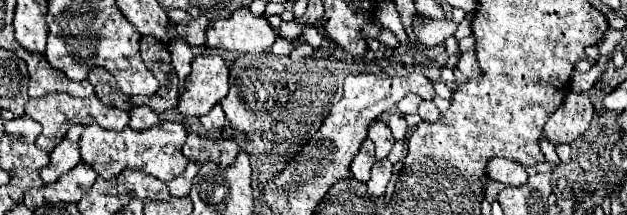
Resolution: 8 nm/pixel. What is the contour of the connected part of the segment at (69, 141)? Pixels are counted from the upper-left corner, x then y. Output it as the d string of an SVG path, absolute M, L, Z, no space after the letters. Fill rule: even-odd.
M70 127L70 131L64 135L62 143L50 153L50 165L40 171L40 177L44 183L54 183L60 175L68 173L80 163L80 151L78 151L78 139L84 127Z

